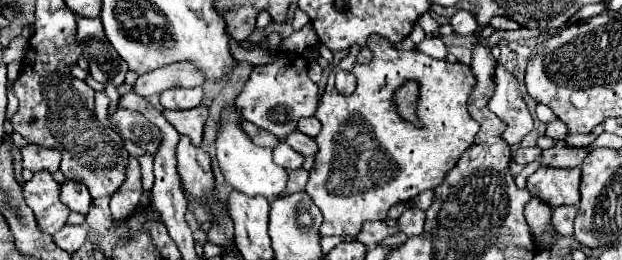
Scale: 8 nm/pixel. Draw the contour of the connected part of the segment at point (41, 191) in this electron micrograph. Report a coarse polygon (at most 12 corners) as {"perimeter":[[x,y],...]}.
{"perimeter":[[38,171],[24,183],[24,197],[42,231],[54,235],[70,209],[60,183]]}

